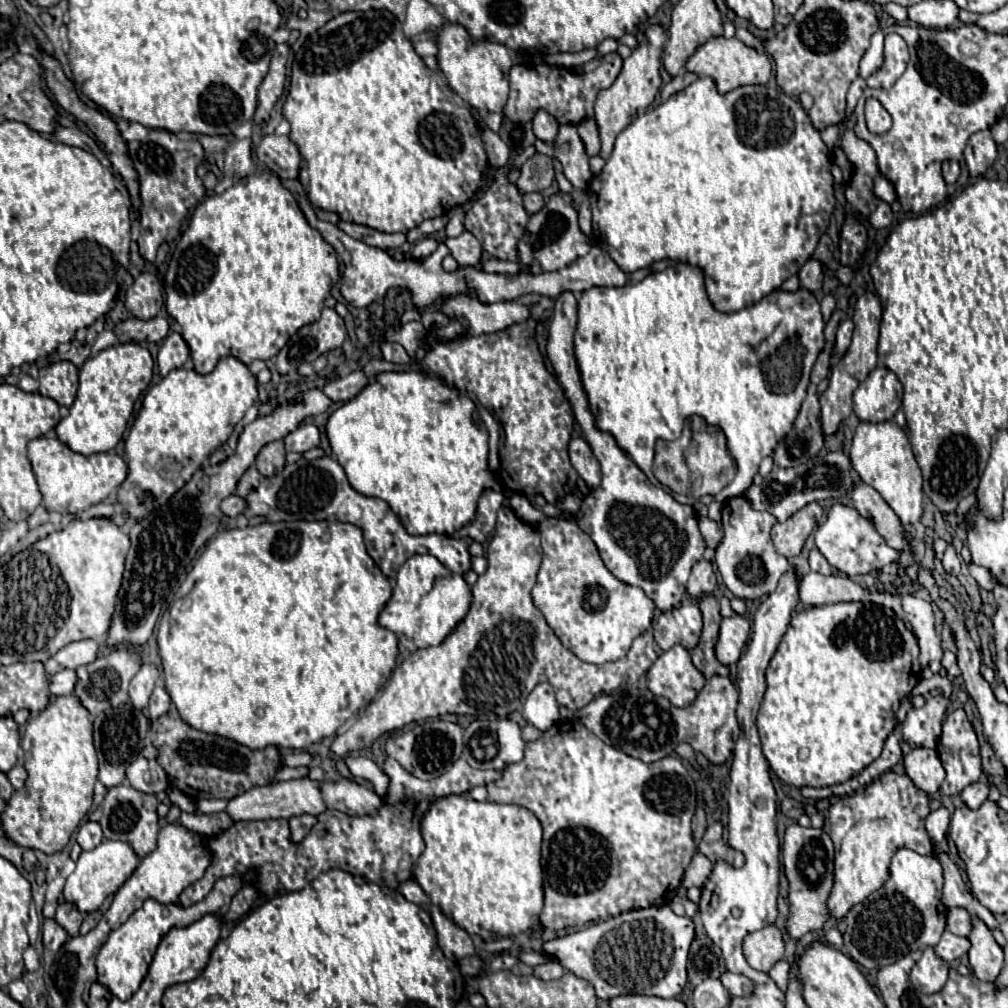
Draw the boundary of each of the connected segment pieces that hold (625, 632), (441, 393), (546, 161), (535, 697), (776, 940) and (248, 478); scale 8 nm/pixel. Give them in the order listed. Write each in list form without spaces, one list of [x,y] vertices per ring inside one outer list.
[[[546,517],[540,523],[540,533],[544,555],[538,583],[532,589],[536,607],[544,613],[562,645],[582,661],[602,665],[622,659],[632,641],[650,627],[654,603],[640,587],[622,583],[608,571],[594,541],[574,519]]]
[[[412,369],[412,371],[386,371],[386,373],[378,373],[374,379],[370,379],[370,383],[348,403],[344,403],[342,407],[338,407],[326,421],[326,435],[332,447],[332,453],[336,455],[338,463],[342,465],[342,469],[346,471],[346,477],[350,481],[350,485],[368,497],[378,497],[384,499],[390,509],[396,513],[396,517],[400,517],[400,523],[404,525],[404,529],[410,535],[428,535],[428,533],[444,533],[444,535],[452,535],[454,531],[458,531],[460,527],[464,527],[466,523],[470,523],[474,519],[476,513],[476,505],[478,505],[478,497],[484,489],[492,489],[496,479],[494,475],[488,471],[488,431],[484,427],[484,423],[478,417],[478,409],[476,403],[464,393],[458,391],[450,385],[446,385],[442,379],[432,377],[430,373],[422,371],[422,369]]]
[[[534,153],[520,169],[520,179],[516,181],[516,187],[522,193],[530,193],[530,191],[542,191],[546,187],[552,185],[554,181],[554,165],[552,159],[540,153]]]
[[[540,683],[532,689],[532,693],[528,695],[522,715],[528,723],[532,723],[534,727],[538,727],[540,731],[550,729],[558,719],[558,703],[554,697],[554,689],[550,683]]]
[[[768,925],[756,933],[748,933],[742,941],[742,951],[750,967],[768,973],[770,967],[784,957],[784,935],[778,927]]]
[[[252,465],[252,467],[242,475],[242,479],[238,481],[236,495],[238,495],[238,497],[246,497],[250,491],[254,491],[254,489],[258,487],[258,479],[260,479],[260,473],[258,473],[258,469]]]

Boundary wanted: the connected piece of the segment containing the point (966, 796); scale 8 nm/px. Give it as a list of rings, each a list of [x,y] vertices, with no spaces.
[[[984,781],[972,783],[972,785],[968,785],[968,787],[960,793],[960,797],[962,797],[962,801],[964,801],[966,807],[978,809],[978,807],[988,799],[988,785],[986,785]]]

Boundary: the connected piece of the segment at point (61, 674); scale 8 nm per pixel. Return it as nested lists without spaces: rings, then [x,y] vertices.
[[[62,669],[50,679],[50,693],[52,695],[70,695],[76,685],[76,671]]]

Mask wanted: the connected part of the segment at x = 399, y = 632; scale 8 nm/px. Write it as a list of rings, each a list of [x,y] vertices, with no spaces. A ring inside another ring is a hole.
[[[412,555],[398,571],[398,583],[378,617],[378,625],[392,631],[408,651],[440,645],[464,619],[470,609],[470,601],[472,593],[462,575],[446,569],[432,555]]]

